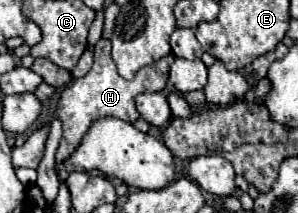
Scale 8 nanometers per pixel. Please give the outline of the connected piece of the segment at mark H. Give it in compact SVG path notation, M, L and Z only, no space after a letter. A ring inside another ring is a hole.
M100 38L98 44L94 46L92 70L86 76L82 76L78 80L72 80L72 86L68 84L62 90L56 114L64 122L64 134L62 134L62 140L60 140L60 148L56 152L56 162L58 164L64 162L72 154L72 150L76 150L76 146L82 142L82 138L90 130L90 126L94 122L102 120L102 118L120 118L124 122L134 124L140 118L140 114L136 110L136 104L134 104L134 98L142 92L160 92L160 90L164 90L166 82L168 82L168 70L170 70L170 64L174 62L174 58L176 58L174 54L168 54L168 56L160 58L158 62L140 68L136 72L134 80L124 80L116 72L116 64L110 56L110 40Z

